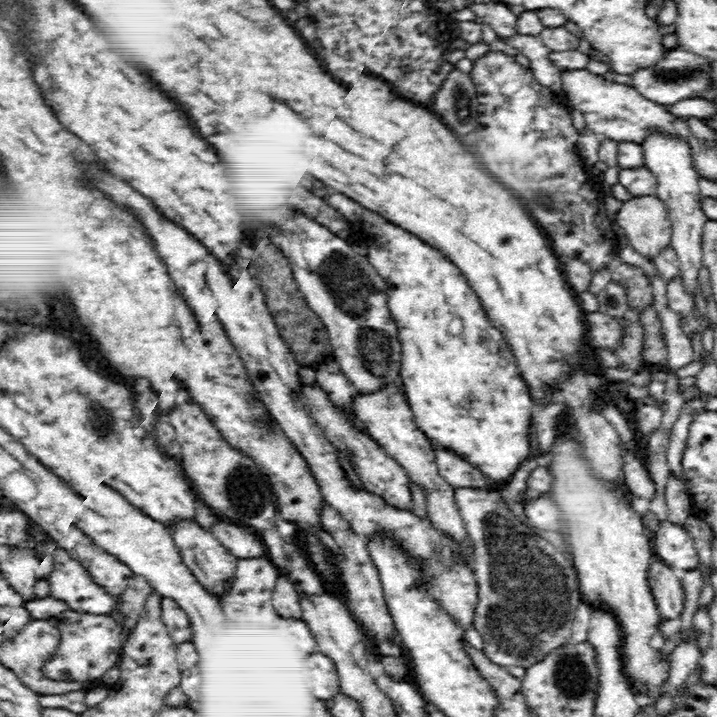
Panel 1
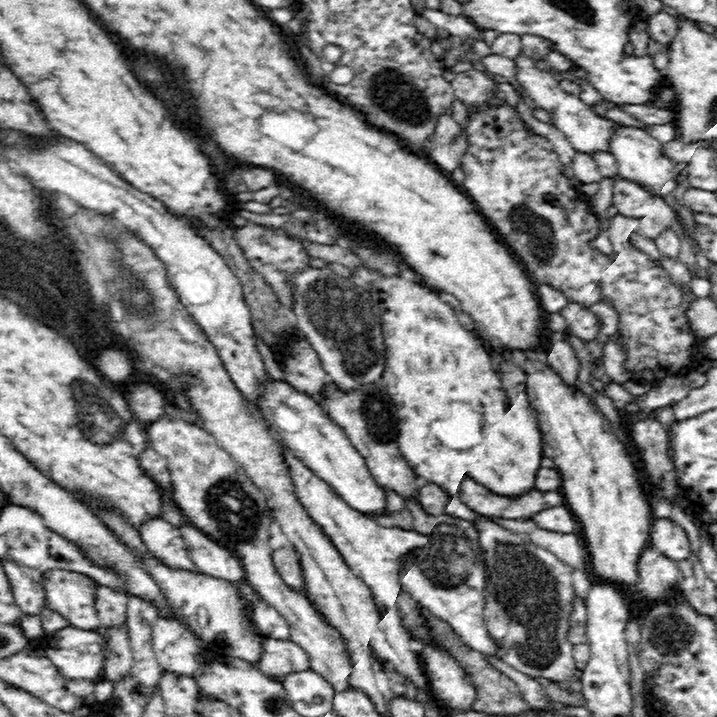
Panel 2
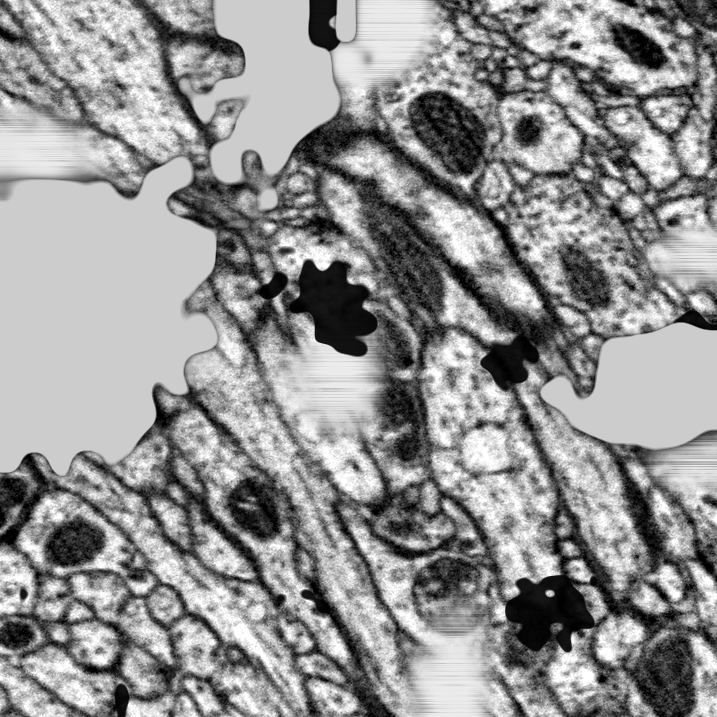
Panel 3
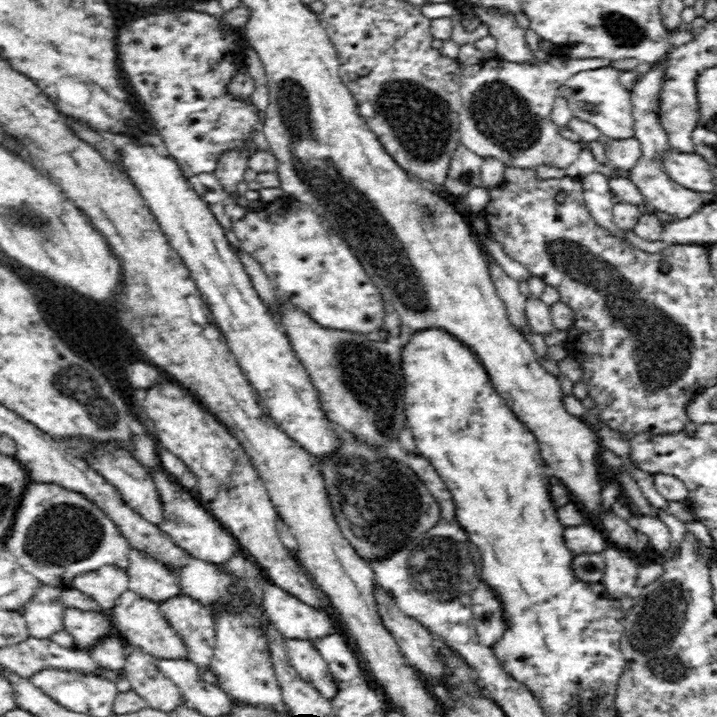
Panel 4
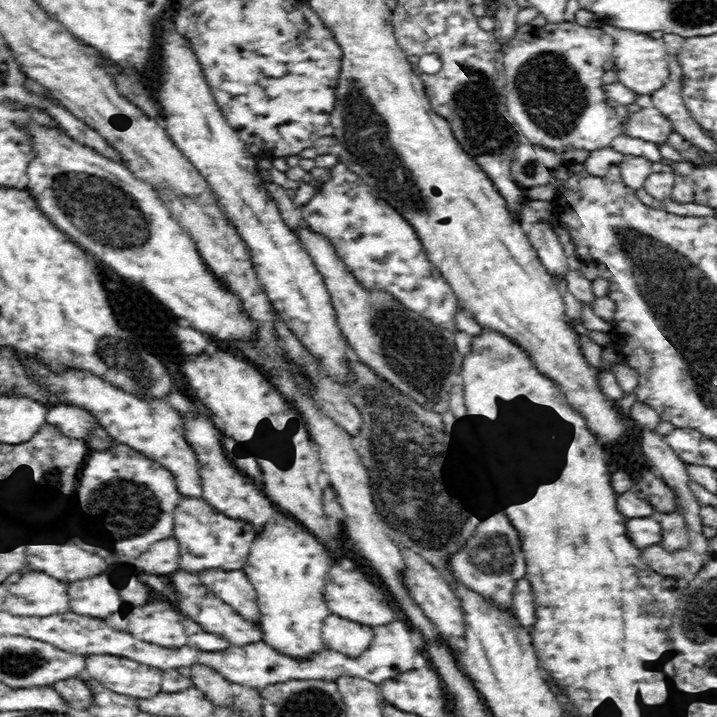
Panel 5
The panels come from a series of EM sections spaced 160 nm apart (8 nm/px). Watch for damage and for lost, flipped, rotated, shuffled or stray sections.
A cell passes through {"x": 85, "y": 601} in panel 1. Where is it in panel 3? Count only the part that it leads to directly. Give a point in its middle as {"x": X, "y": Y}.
{"x": 106, "y": 592}

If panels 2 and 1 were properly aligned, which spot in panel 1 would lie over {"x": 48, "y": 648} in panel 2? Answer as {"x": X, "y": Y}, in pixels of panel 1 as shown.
{"x": 61, "y": 627}

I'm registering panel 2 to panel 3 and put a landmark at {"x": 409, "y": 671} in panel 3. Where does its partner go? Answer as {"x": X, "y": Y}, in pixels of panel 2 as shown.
{"x": 408, "y": 634}

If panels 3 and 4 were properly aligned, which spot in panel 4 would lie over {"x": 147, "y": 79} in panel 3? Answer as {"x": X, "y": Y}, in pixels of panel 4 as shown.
{"x": 108, "y": 68}

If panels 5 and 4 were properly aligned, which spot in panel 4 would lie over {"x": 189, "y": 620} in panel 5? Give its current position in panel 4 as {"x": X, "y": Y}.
{"x": 141, "y": 644}

